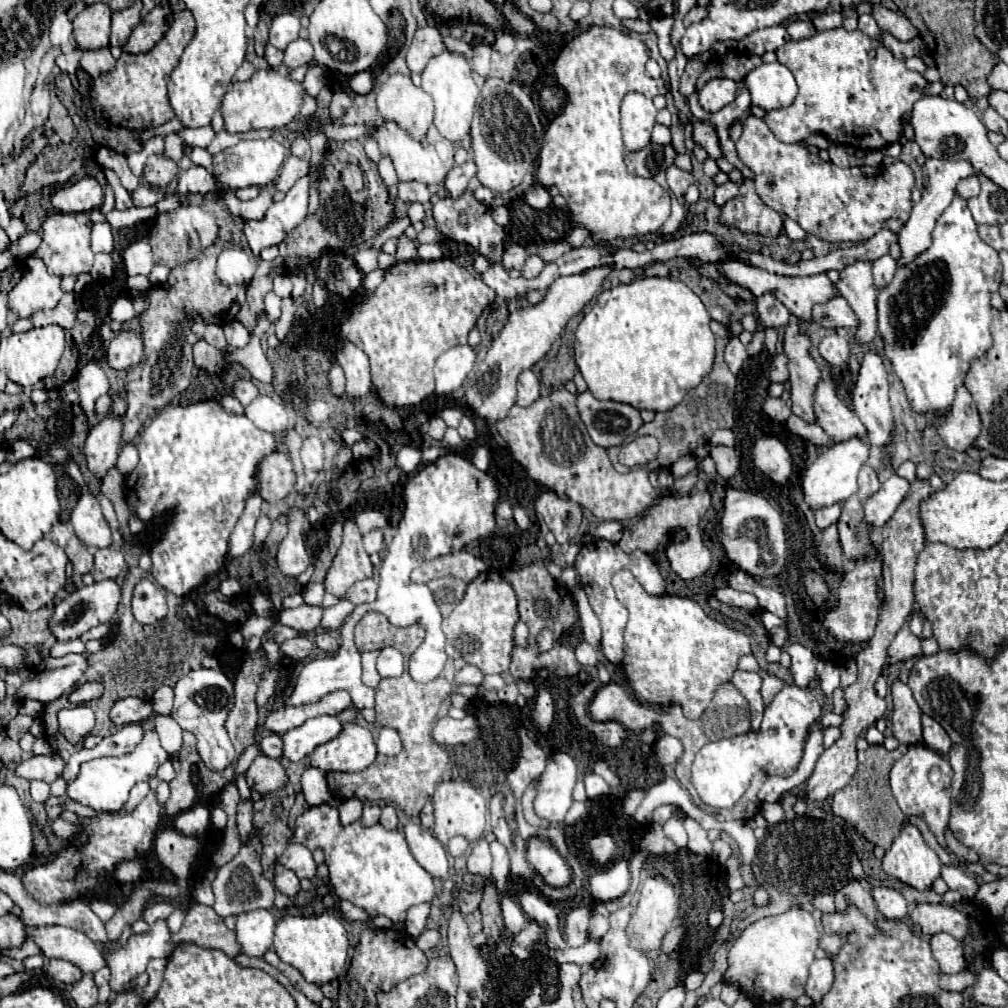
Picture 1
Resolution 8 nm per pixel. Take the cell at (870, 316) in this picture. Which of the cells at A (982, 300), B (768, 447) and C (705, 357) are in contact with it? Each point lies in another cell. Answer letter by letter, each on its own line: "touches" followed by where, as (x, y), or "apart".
A: touches (876, 311)
B: apart
C: apart

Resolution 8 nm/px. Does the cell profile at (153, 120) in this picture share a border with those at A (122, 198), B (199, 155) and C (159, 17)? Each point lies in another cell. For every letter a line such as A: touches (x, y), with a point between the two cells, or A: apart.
A: apart
B: apart
C: touches (156, 42)

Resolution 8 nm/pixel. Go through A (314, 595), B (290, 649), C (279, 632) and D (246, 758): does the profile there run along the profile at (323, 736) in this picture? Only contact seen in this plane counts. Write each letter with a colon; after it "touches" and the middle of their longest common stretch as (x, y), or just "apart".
A: apart
B: apart
C: apart
D: apart

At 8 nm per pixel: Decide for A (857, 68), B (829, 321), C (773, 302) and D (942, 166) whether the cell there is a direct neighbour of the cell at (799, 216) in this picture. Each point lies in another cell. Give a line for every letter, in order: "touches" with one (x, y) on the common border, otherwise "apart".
A: touches (775, 135)
B: apart
C: apart
D: touches (907, 219)

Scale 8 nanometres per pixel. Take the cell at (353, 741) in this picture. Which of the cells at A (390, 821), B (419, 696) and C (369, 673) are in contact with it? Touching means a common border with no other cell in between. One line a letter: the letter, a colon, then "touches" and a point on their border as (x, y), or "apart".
A: apart
B: touches (353, 771)
C: apart

